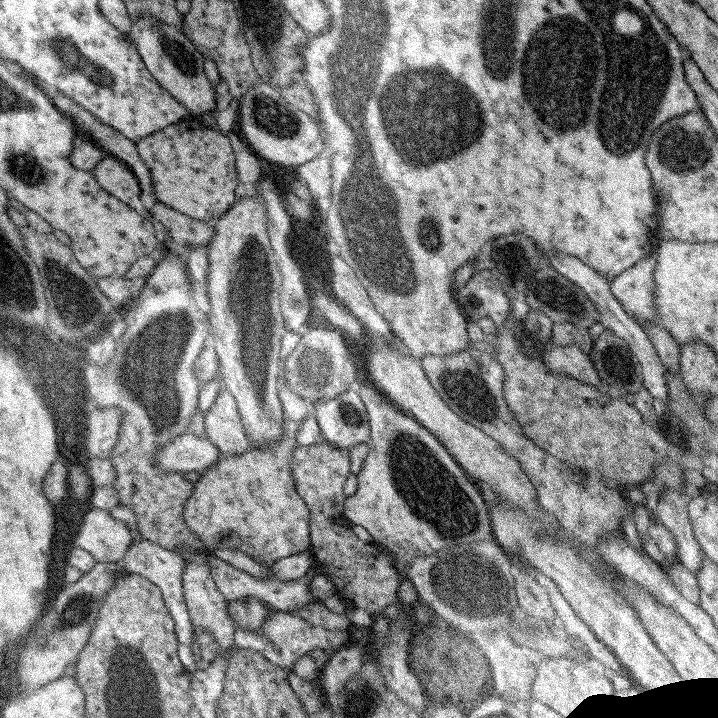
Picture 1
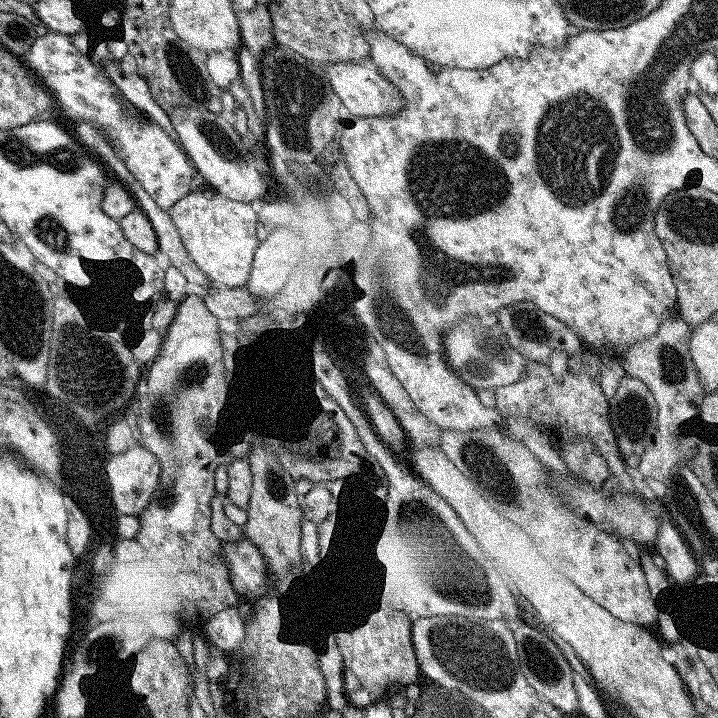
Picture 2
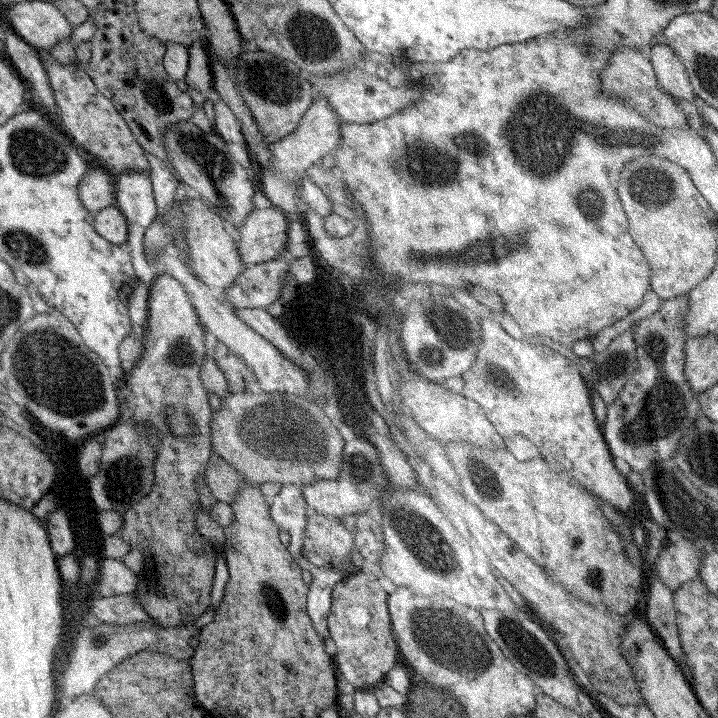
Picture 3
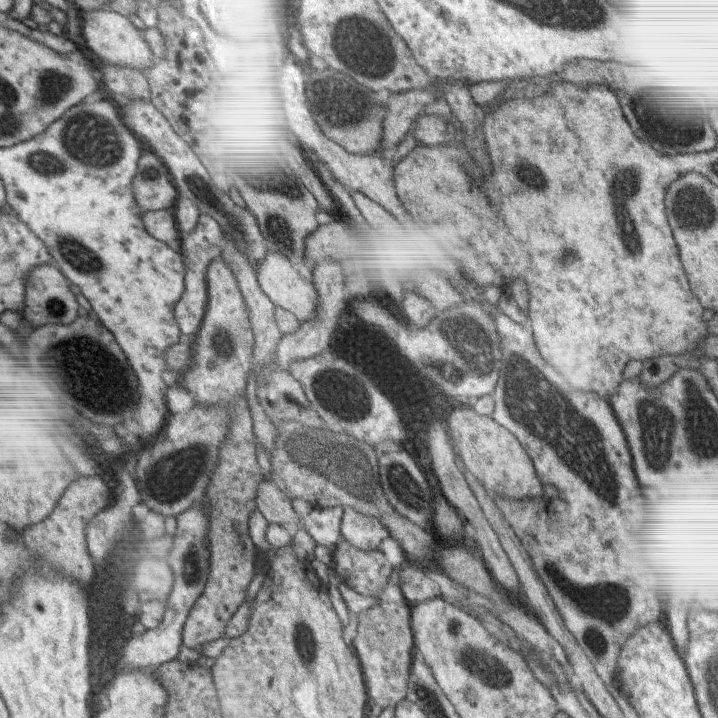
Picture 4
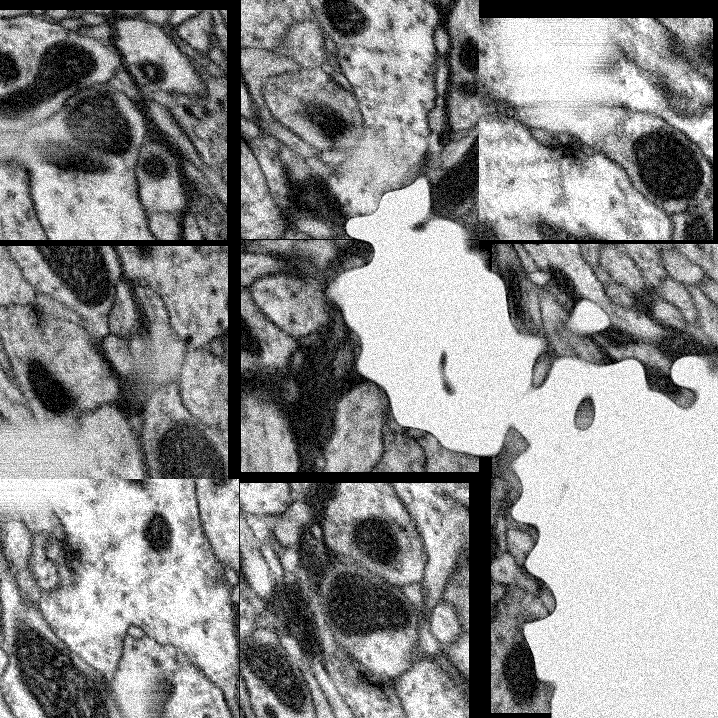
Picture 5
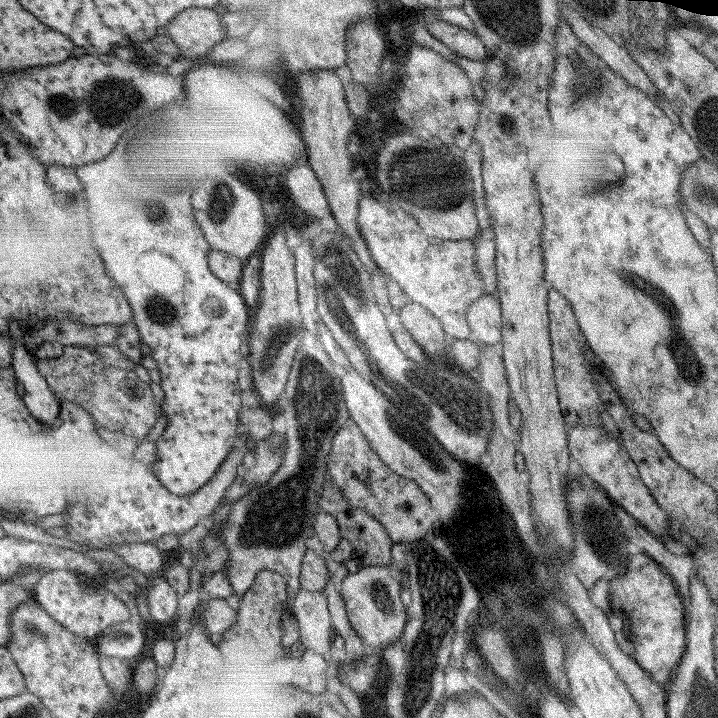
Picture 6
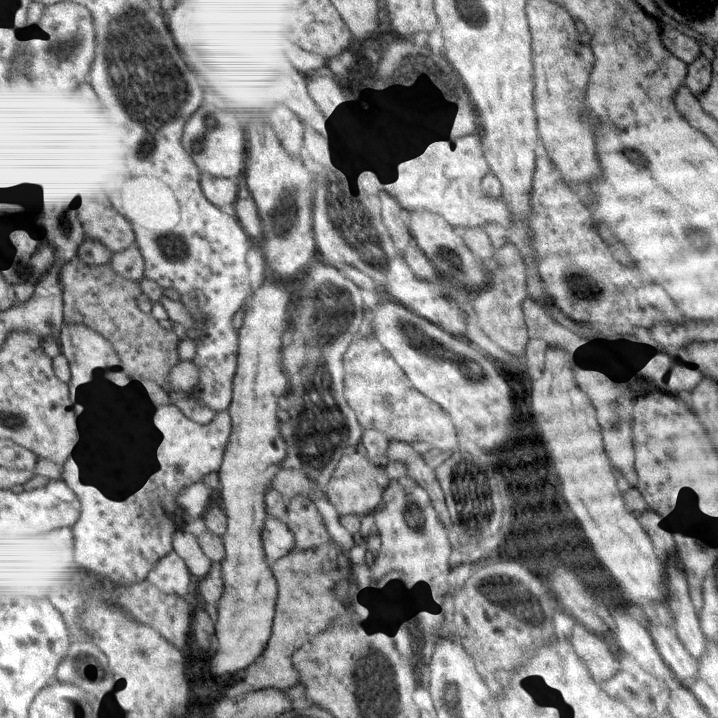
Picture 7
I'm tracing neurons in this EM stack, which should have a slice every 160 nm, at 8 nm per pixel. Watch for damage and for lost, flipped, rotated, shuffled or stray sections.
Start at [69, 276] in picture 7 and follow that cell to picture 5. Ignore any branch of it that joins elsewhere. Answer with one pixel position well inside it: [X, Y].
[311, 112]

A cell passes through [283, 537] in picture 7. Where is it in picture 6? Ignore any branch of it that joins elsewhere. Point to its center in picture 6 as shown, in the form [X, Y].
[217, 617]

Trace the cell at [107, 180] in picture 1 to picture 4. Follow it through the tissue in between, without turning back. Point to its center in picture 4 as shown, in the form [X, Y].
[162, 224]

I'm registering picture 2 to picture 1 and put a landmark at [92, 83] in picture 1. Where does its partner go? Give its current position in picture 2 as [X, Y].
[108, 139]

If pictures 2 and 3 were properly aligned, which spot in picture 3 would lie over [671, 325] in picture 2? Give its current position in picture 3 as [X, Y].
[636, 299]

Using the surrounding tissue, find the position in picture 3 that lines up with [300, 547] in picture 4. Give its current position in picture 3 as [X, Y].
[275, 537]

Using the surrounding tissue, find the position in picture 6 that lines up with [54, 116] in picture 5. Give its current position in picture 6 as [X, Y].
[102, 154]

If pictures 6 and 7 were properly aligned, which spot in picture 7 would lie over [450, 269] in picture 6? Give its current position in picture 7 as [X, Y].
[437, 164]

